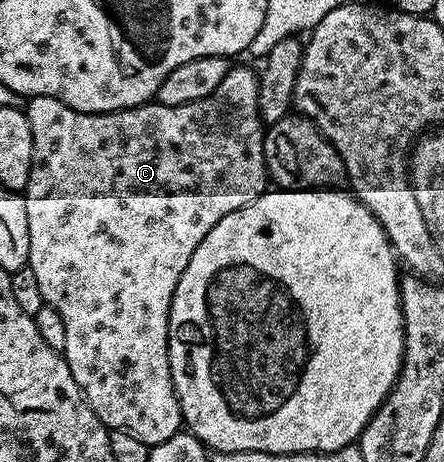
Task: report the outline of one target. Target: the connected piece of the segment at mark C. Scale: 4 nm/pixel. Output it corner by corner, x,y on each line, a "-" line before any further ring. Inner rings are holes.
229,67
222,86
198,102
186,102
182,106
162,106
155,102
140,104
136,108
124,108
120,112
79,112
66,102
49,96
33,96
27,101
26,111
30,118
30,134
34,134
34,158
30,170
30,182
23,190
26,202
26,222
30,222
30,254
28,267
34,270
42,298
47,307
62,314
66,326
66,346
63,350
65,362
70,366
74,382
78,382
84,400
94,414
109,430
129,432
149,446
166,442
181,431
180,407
170,374
170,306
180,275
186,270
198,242
234,210
254,202
262,193
269,191
268,167
264,157
264,133
266,125
258,110
258,86
260,81
255,71
248,68

